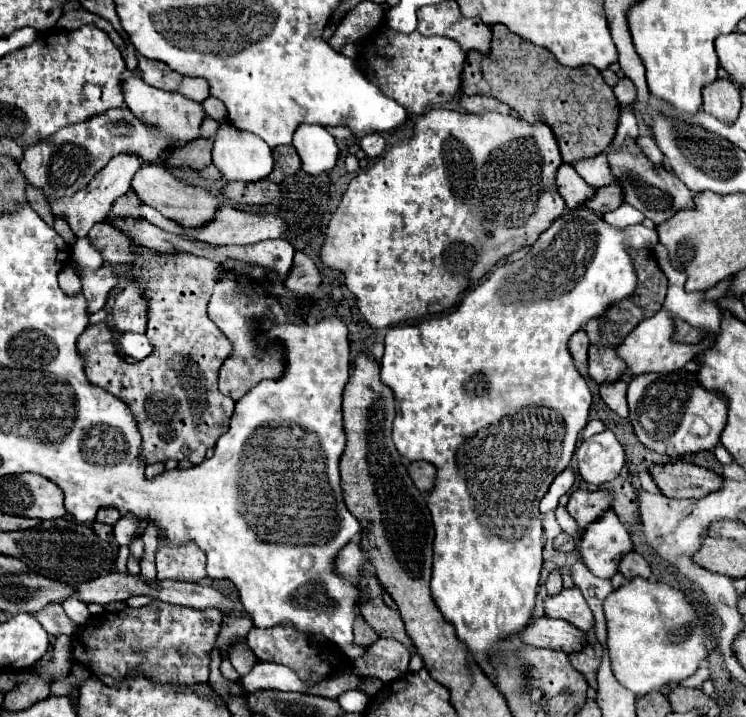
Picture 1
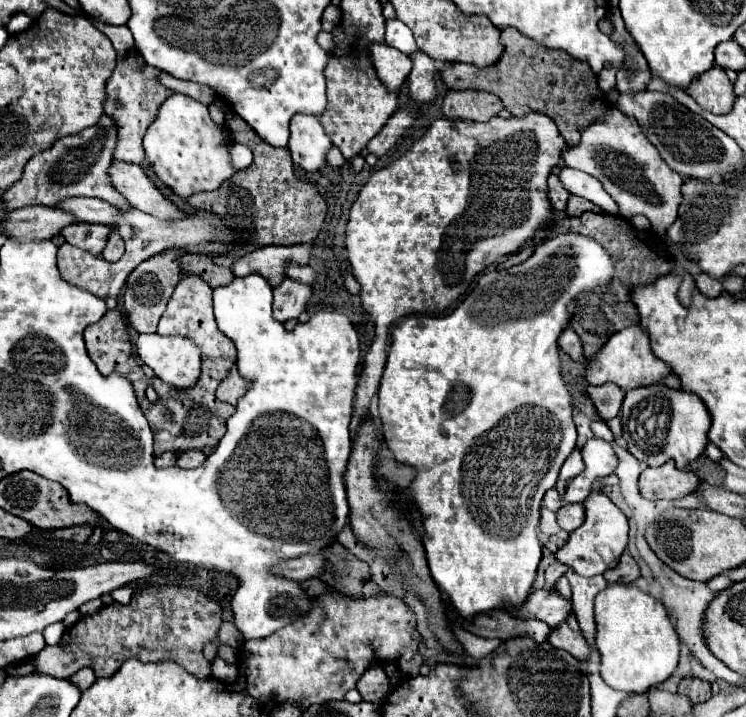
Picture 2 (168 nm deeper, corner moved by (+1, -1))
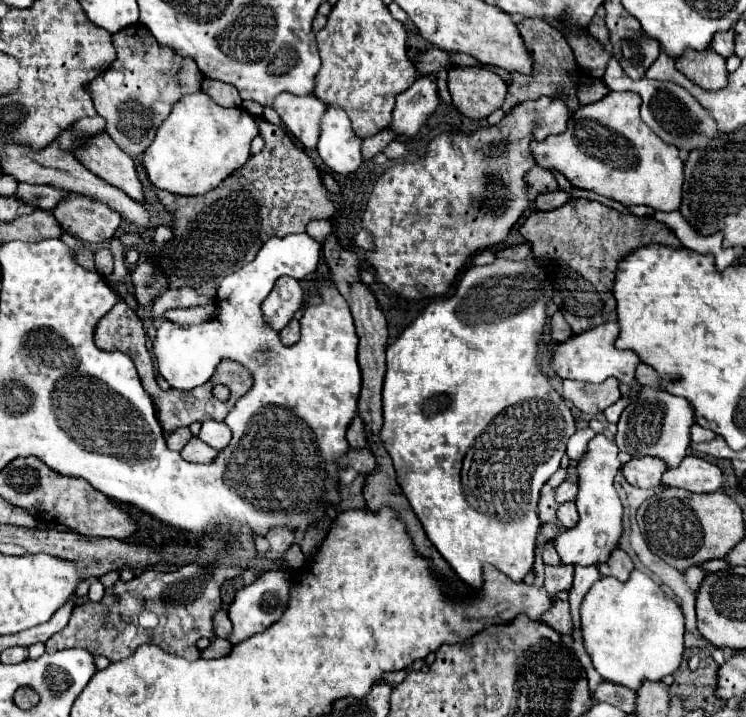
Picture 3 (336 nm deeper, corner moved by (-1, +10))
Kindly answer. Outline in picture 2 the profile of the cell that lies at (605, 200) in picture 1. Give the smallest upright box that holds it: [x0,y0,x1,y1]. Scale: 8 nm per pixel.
[565,195,601,217]

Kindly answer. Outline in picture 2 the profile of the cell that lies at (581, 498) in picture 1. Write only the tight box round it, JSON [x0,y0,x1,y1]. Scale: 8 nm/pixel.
[557,503,585,531]

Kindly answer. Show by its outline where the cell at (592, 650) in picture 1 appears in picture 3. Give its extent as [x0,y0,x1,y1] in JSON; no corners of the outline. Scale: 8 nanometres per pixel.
[541,592,573,634]

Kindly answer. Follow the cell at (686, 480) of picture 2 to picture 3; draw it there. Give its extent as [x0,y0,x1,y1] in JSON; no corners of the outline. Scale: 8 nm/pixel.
[623,456,667,488]

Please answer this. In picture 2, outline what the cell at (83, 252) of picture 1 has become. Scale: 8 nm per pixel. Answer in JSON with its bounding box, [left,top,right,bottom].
[61,223,111,255]

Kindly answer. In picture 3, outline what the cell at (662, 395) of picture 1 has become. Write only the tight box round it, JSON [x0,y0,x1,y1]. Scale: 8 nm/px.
[615,386,695,468]

